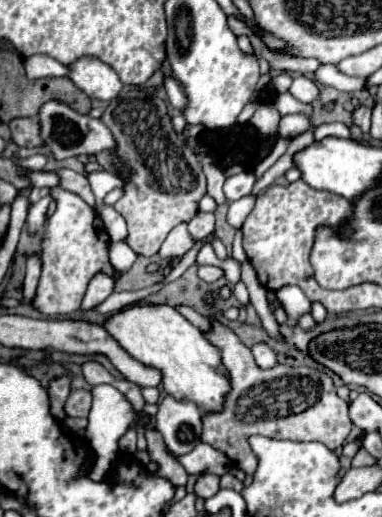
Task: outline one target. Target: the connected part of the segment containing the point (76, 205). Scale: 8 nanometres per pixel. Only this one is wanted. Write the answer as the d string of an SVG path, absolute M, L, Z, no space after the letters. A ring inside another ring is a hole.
M51 187L51 197L57 203L57 209L43 231L43 241L41 241L43 271L37 285L37 297L33 297L29 305L45 315L57 317L81 309L87 283L95 273L99 271L113 273L113 271L107 261L109 235L97 211L91 209L79 195L63 191L61 187Z

